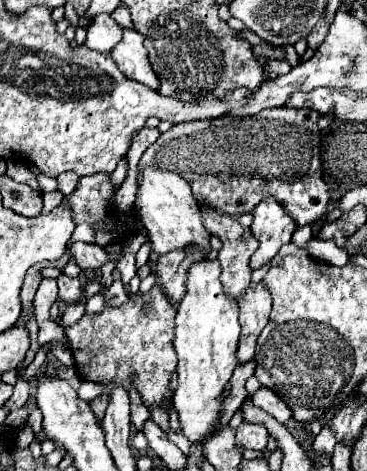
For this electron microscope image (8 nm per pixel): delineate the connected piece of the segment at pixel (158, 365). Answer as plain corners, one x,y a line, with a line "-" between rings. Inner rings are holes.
155,285
145,293
137,303
127,301
119,307
105,307
97,315
83,315
79,323
67,329
71,341
71,353
75,357
77,371
83,379
101,383
103,387
109,381
131,385
131,371
137,373
135,387
143,395
143,403
161,405
165,399
172,402
172,391
169,391
169,377
176,370
177,355
173,348
175,333
176,309
163,291
-
149,303
149,311
143,311
143,305

